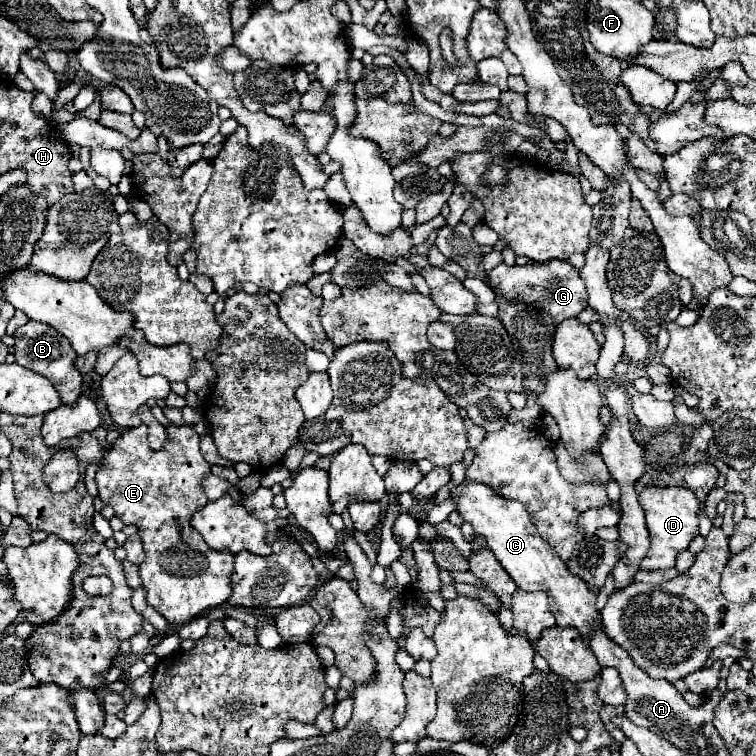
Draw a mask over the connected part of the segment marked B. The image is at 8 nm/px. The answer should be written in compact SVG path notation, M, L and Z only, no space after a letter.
M29 320L25 326L17 328L13 338L15 338L15 344L13 344L15 362L23 368L29 368L29 370L45 376L57 388L63 404L73 404L81 394L83 380L81 380L81 372L75 366L77 354L71 348L71 342L63 334L59 334L55 328L51 328L43 322L33 322L33 320Z

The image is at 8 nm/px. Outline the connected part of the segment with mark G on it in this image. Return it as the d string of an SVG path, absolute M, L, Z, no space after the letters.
M547 262L547 264L529 264L529 266L507 266L499 264L489 274L489 284L499 290L507 300L523 300L533 304L545 312L549 312L555 324L575 318L579 312L587 308L587 294L583 280L579 278L577 270L569 262Z

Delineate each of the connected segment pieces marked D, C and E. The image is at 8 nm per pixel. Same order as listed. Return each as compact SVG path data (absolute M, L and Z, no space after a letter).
M645 486L639 492L639 504L647 518L647 530L651 536L651 548L647 556L641 560L641 568L655 570L655 568L673 568L675 558L681 550L689 546L689 542L699 534L697 528L697 506L699 500L695 494L683 486Z
M469 480L451 488L449 498L455 502L461 518L469 522L473 526L473 532L485 540L487 548L495 554L495 558L515 580L515 584L525 592L547 592L551 612L557 618L557 626L577 628L587 642L591 634L591 622L599 620L599 610L595 608L595 594L589 590L587 582L569 572L569 568L561 562L555 550L551 550L551 546L547 546L547 542L539 536L525 506L521 502L499 496L491 486L485 486L483 482Z
M169 423L166 430L167 442L159 452L153 452L147 444L145 424L141 424L139 428L125 430L99 462L97 486L99 498L115 510L115 516L119 516L125 524L135 524L139 528L139 536L143 540L145 550L145 562L139 566L139 576L143 580L141 586L147 592L147 604L153 606L167 622L187 624L199 614L225 604L231 596L233 554L229 550L211 550L189 522L191 516L207 504L207 496L203 492L201 482L211 472L209 462L199 452L199 434L189 424L176 426Z

